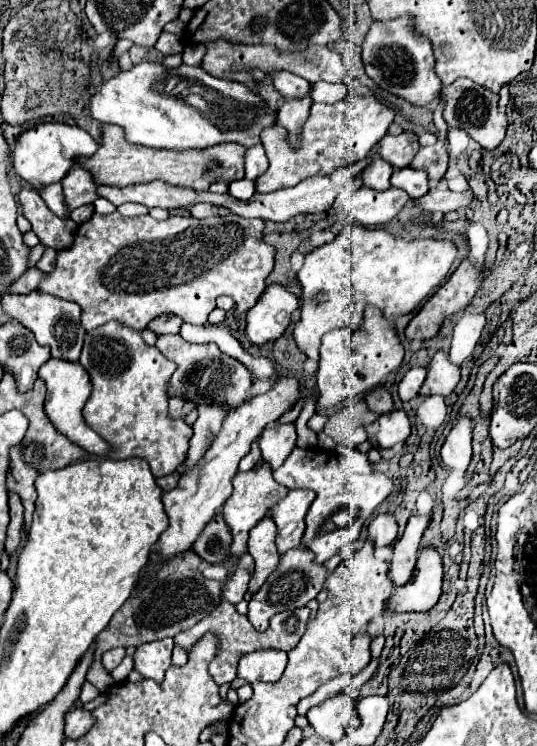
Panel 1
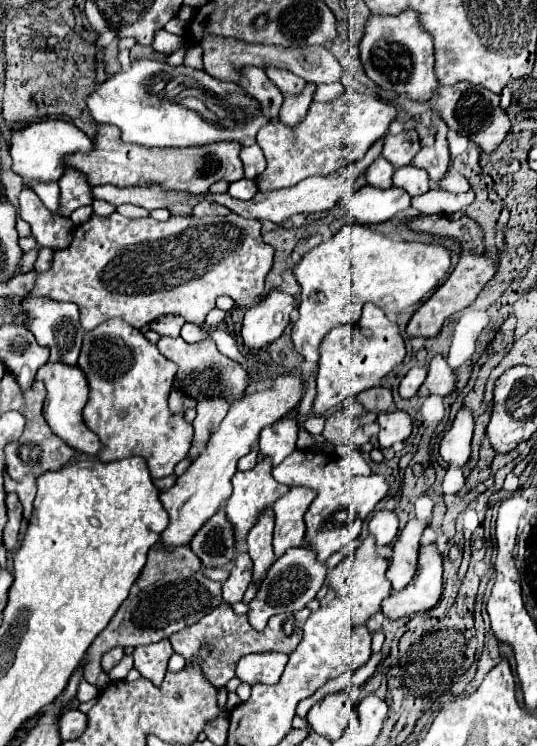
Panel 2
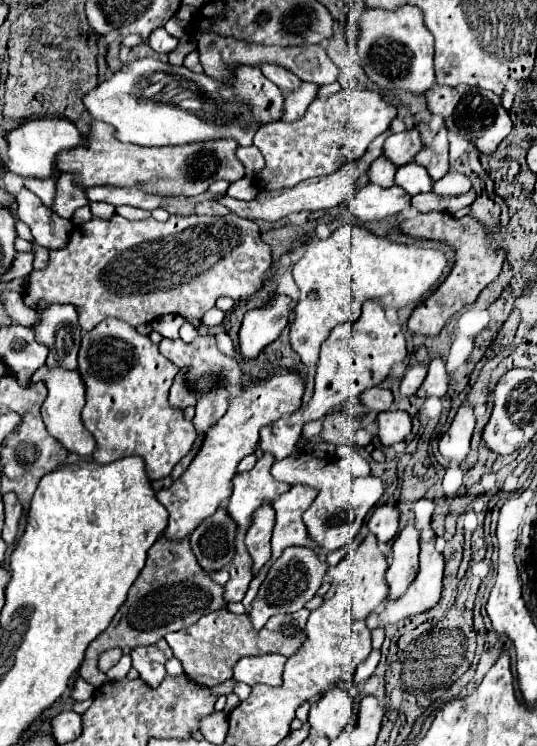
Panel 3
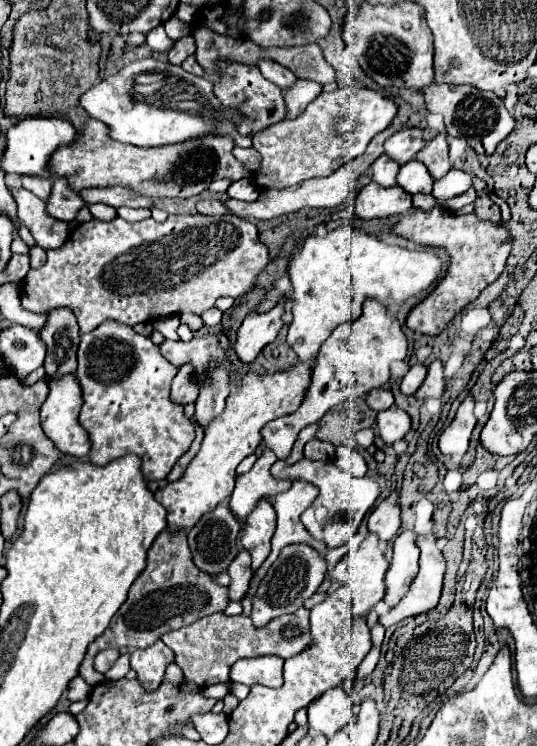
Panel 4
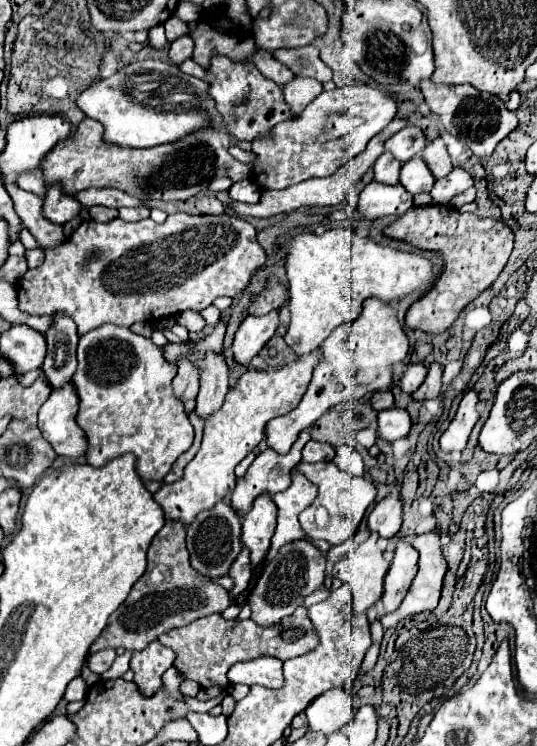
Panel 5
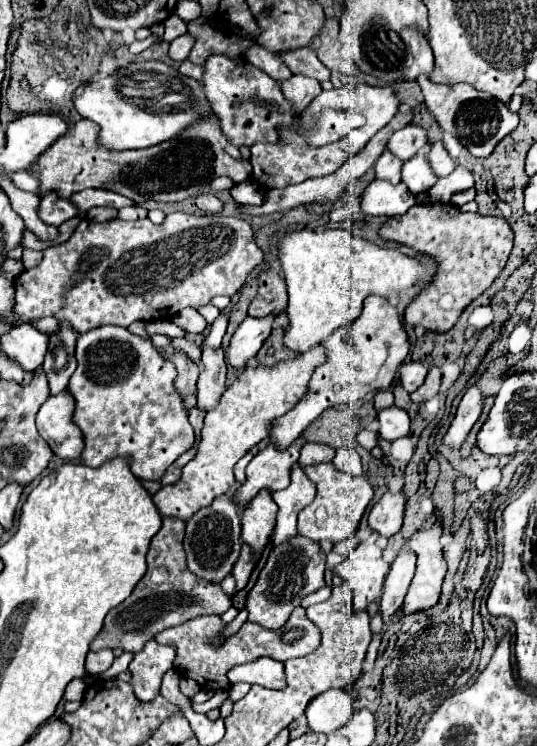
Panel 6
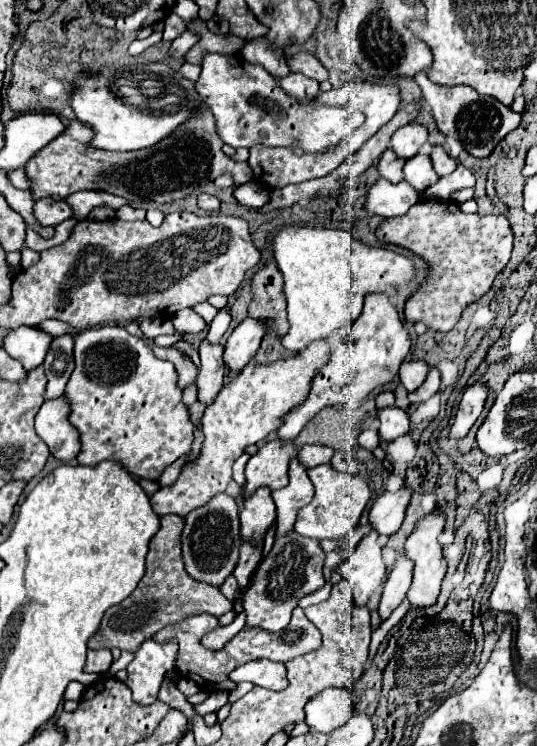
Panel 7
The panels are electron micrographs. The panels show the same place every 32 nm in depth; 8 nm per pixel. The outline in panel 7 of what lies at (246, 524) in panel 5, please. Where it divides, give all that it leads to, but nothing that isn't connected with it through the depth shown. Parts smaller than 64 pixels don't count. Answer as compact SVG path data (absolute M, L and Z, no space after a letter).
M258 488L240 504L240 534L244 540L262 542L266 530L276 518L276 506L268 488Z

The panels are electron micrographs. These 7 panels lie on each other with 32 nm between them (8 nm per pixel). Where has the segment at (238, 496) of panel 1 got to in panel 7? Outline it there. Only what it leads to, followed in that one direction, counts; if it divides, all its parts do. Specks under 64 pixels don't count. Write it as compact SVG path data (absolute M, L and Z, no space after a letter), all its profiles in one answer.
M268 440L264 442L262 448L248 460L246 464L246 486L244 486L244 496L250 496L256 492L260 486L268 486L270 490L284 488L288 484L288 464L290 460L298 454L298 450L292 444L280 444L278 440Z

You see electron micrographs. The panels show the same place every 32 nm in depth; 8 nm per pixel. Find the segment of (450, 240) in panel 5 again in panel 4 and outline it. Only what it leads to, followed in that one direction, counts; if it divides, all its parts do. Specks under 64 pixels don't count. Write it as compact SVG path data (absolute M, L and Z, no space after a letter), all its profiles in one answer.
M448 208L414 210L390 228L396 236L402 236L416 244L444 248L450 256L450 264L444 278L420 304L410 310L406 318L406 326L410 330L430 336L440 334L452 322L452 318L468 306L468 302L474 302L478 294L502 274L512 248L512 238L508 230L502 228L502 224L480 220L476 214L454 214L446 210Z

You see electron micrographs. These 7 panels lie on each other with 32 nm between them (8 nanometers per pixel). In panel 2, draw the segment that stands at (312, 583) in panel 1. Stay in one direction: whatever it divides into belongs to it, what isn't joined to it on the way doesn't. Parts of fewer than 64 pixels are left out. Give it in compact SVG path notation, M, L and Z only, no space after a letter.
M310 548L286 550L276 560L276 564L272 564L272 568L268 570L268 578L260 584L260 590L249 604L248 618L250 618L250 624L254 626L254 630L264 630L268 618L274 614L296 612L296 610L304 608L316 596L316 592L322 588L326 570L328 570L326 564L318 562L316 554Z

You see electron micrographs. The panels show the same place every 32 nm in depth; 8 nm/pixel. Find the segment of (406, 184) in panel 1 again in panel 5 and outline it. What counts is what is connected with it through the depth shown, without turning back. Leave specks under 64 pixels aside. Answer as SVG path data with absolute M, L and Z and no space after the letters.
M414 156L412 160L404 162L402 172L400 172L400 184L410 192L410 194L420 194L420 192L430 192L434 186L436 178L432 176L430 168L424 164L422 156Z

